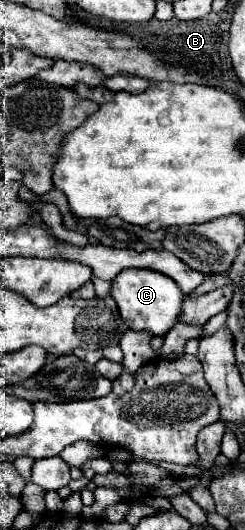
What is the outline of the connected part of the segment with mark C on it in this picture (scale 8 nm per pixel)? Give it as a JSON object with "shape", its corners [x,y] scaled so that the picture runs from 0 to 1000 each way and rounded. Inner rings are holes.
{"shape":[[[518,508],[461,526],[453,560],[469,564],[494,602],[543,625],[608,625],[624,632],[673,632],[739,602],[755,557],[731,538],[665,515],[616,508]]]}

